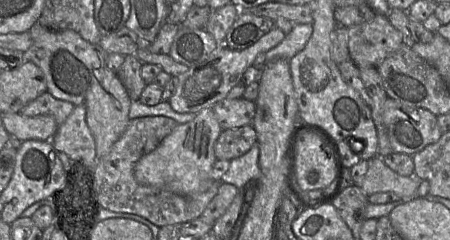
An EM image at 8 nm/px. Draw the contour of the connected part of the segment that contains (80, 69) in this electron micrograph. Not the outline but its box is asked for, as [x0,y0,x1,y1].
[26,22,131,159]

